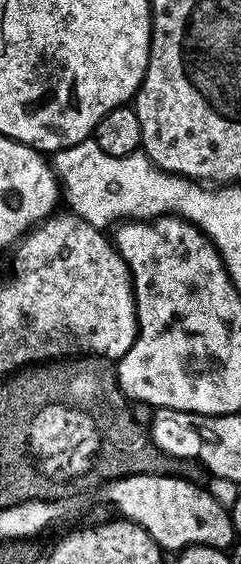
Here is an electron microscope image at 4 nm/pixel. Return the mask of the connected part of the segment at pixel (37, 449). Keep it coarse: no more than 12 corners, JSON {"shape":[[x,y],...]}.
{"shape":[[68,401],[29,425],[41,474],[73,480],[92,468],[102,436]]}

